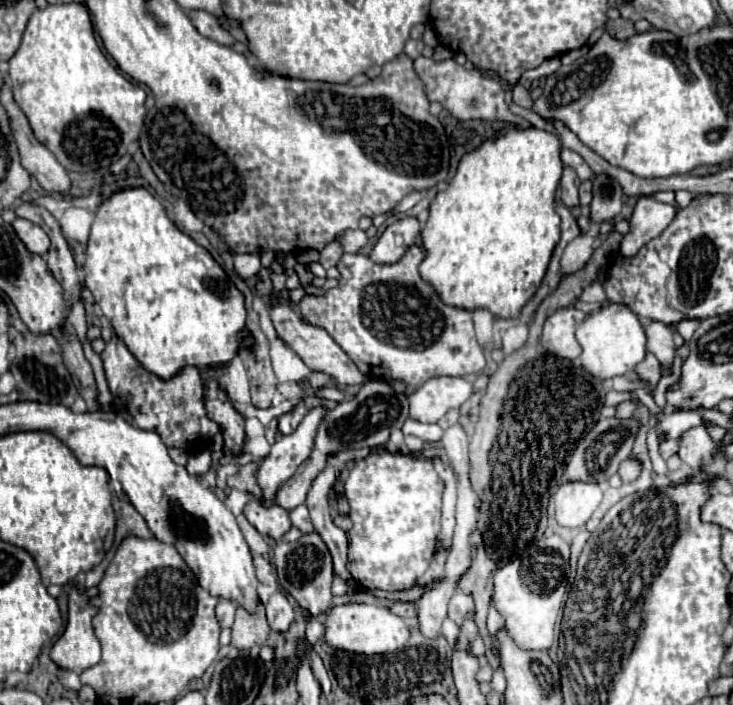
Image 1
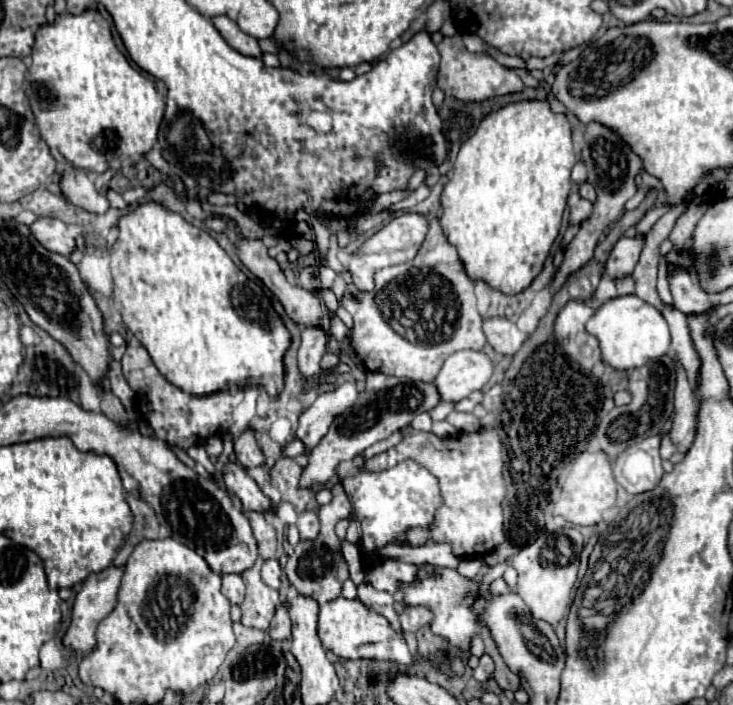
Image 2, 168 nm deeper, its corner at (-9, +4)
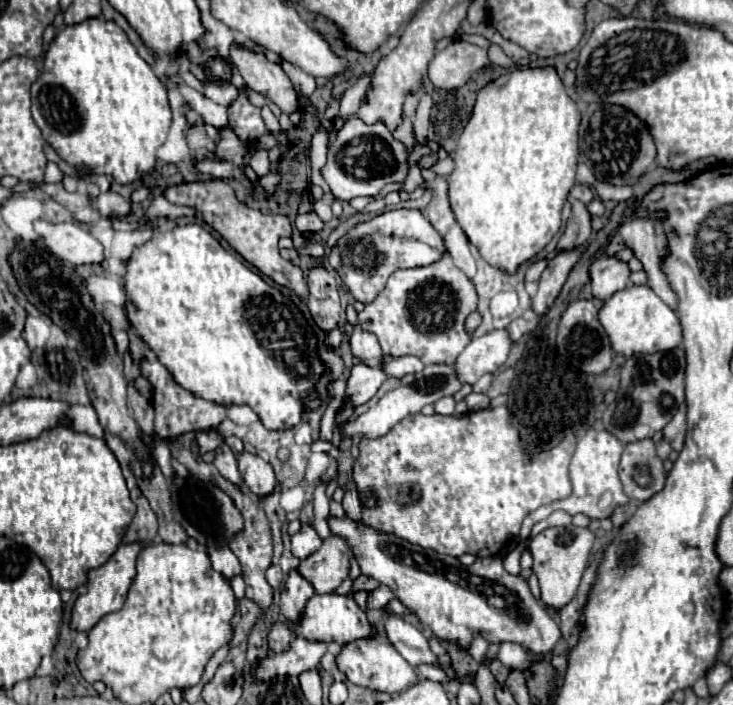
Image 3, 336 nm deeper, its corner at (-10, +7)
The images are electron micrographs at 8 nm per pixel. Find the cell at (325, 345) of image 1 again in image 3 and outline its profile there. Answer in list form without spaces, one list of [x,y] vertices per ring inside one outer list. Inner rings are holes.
[[[211,180],[211,182],[185,182],[181,186],[171,186],[165,192],[165,198],[171,204],[179,204],[179,206],[193,206],[197,210],[201,210],[203,220],[207,224],[211,224],[249,264],[253,264],[261,274],[269,276],[273,282],[289,288],[291,292],[295,292],[301,300],[307,298],[307,282],[303,278],[301,268],[293,266],[289,260],[283,260],[279,256],[279,238],[281,236],[291,236],[293,228],[287,216],[279,216],[279,214],[261,214],[255,208],[249,208],[245,204],[241,204],[233,190],[221,182],[221,180]]]

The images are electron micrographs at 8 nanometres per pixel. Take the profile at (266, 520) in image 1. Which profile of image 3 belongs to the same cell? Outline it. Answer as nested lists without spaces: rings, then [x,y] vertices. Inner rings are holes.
[[[221,444],[217,448],[217,456],[215,456],[213,464],[215,464],[215,468],[219,470],[219,474],[223,478],[227,478],[229,482],[233,482],[237,488],[241,486],[243,478],[241,478],[239,470],[237,470],[237,458],[235,458],[235,454],[231,452],[231,448],[227,444]]]

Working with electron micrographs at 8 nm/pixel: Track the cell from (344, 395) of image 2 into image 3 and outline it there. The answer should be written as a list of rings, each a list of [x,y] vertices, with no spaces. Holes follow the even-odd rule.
[[[361,362],[355,364],[351,376],[347,378],[343,408],[357,408],[369,402],[385,378],[385,372],[381,372],[379,368],[369,368]]]

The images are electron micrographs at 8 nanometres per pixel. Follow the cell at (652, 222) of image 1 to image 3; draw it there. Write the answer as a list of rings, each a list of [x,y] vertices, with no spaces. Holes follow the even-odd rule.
[[[603,254],[591,264],[591,290],[593,296],[599,300],[607,300],[611,294],[623,290],[629,280],[629,266],[627,262],[619,260],[617,256]]]

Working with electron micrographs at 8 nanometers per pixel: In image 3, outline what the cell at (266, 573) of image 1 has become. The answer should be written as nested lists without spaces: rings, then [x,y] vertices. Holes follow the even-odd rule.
[[[273,564],[273,566],[267,570],[265,578],[267,578],[267,582],[269,582],[275,590],[279,590],[281,584],[283,584],[283,572],[281,572],[281,566],[275,566],[275,564]]]

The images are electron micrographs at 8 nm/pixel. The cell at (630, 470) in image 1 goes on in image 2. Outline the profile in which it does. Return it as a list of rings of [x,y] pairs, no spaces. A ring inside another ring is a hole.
[[[654,435],[646,441],[640,441],[638,445],[632,445],[616,457],[614,477],[630,495],[652,491],[660,483],[664,469],[658,447],[660,437]]]

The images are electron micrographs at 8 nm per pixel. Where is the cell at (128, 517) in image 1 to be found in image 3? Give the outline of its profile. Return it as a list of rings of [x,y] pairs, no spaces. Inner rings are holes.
[[[137,486],[131,488],[131,500],[137,504],[137,514],[135,514],[131,526],[127,528],[123,542],[125,544],[133,544],[133,542],[151,544],[153,538],[157,536],[157,516]]]

